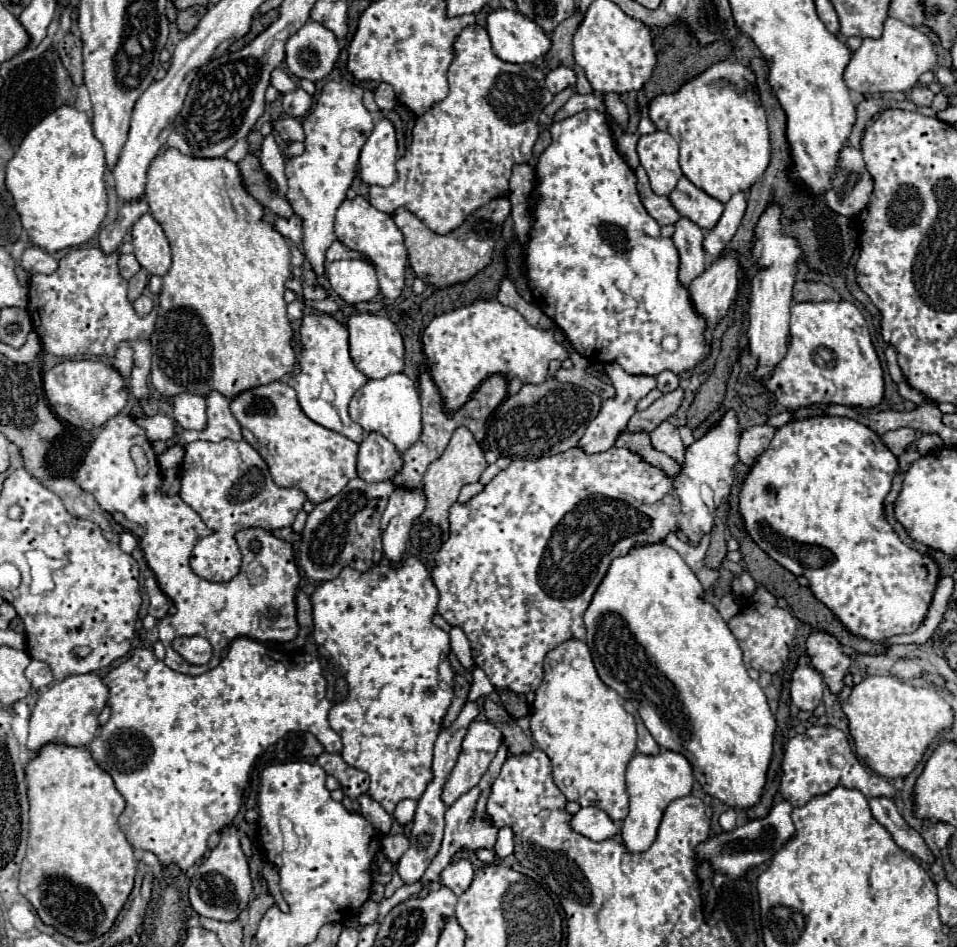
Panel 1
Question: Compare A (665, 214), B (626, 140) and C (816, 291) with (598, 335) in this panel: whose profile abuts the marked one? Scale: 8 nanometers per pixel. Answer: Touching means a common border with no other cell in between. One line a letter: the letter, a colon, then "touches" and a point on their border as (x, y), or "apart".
A: touches (642, 202)
B: touches (622, 156)
C: apart

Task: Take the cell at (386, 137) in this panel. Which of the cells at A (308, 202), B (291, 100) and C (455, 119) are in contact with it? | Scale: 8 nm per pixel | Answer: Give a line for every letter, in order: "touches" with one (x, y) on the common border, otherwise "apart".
A: touches (362, 146)
B: apart
C: touches (393, 182)

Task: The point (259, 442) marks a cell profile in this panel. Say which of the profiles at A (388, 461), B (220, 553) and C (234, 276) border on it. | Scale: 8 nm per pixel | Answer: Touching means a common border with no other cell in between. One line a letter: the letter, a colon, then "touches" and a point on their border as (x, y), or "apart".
A: touches (356, 460)
B: touches (270, 471)
C: touches (255, 386)

